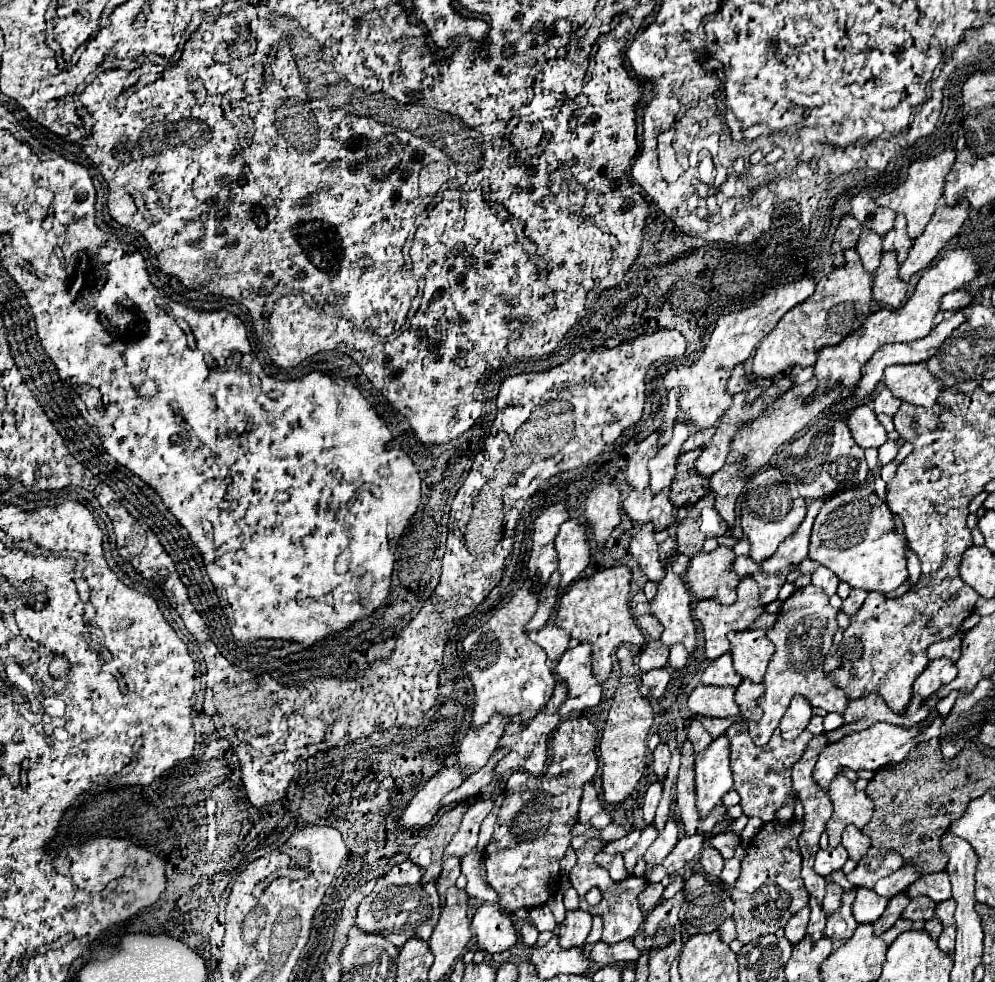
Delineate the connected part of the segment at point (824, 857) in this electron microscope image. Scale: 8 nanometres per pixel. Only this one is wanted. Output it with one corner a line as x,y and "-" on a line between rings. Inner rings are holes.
836,846
836,848
826,848
826,850
818,850
816,854
816,864
814,870
820,876
830,876
834,870
842,870
842,866
846,864
848,854
844,846

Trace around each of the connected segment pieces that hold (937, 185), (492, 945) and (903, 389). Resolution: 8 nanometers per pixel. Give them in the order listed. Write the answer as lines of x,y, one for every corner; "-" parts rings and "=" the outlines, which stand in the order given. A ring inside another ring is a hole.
948,148
936,156
922,156
918,160
914,160
910,166
908,166
908,176
904,180
902,186
898,186
896,190
888,192
888,194
882,194
876,198
876,202
880,206
886,206
894,212
902,212
908,220
906,224
906,232
910,234
910,238
918,238
924,230
924,226
928,224
928,220
932,218
934,210
936,210
936,204
942,196
942,186
944,186
944,178
946,174
950,172
952,164
954,164
954,156
956,156
956,150
954,148
=
482,904
472,918
472,928
478,948
484,952
504,952
516,944
514,924
496,904
=
924,362
886,368
884,384
894,398
902,402
914,402
916,406
924,408
930,408
942,390
942,384
926,370

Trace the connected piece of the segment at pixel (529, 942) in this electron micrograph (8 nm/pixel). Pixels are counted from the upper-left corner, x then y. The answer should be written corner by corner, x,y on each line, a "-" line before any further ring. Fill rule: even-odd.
524,924
520,928
520,940
526,944
526,946
534,946
536,944
536,938
538,938
538,930
530,924

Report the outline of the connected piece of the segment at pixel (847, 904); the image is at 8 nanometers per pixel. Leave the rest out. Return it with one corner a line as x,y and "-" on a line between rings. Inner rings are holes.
848,890
842,894
842,908
832,914
826,922
826,928
824,928
824,936
828,936
830,940
848,940
854,930
856,930
856,924
852,920
852,902
854,902
854,896
856,896
856,890

